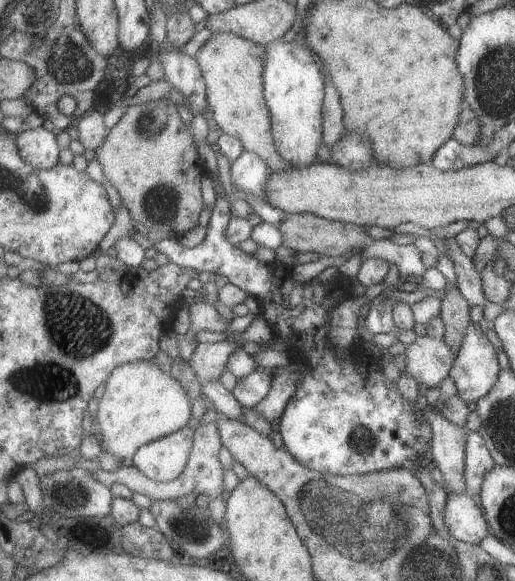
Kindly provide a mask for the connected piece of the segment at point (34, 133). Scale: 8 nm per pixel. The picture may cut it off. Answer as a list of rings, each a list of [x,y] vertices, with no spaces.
[[[38,126],[17,136],[21,156],[39,170],[51,170],[60,164],[60,145],[56,141],[56,130],[48,131]]]

